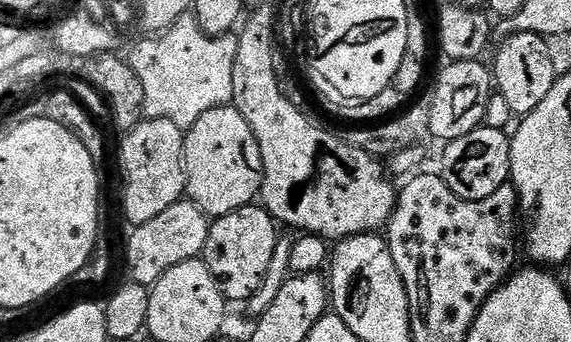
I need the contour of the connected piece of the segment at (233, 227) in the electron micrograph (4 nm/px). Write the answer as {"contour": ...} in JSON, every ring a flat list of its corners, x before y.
{"contour":[[261,205,241,207,227,215,217,216,211,222,204,262,215,281,222,286,222,293,227,300,245,301,252,297,252,293,256,293,256,289,260,289,268,273,268,265,272,265,279,238,279,224]]}

